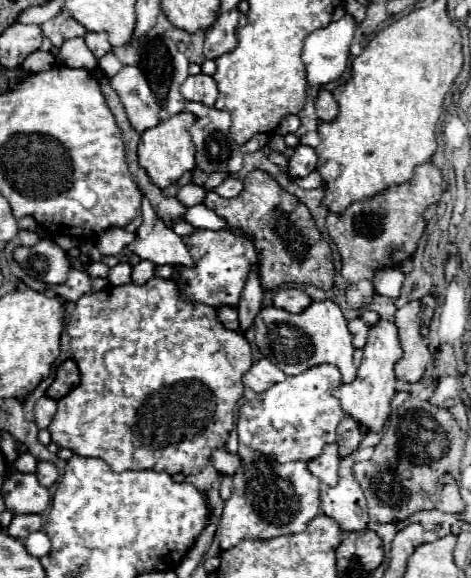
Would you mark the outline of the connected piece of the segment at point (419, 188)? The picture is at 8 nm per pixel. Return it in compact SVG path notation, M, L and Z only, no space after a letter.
M425 162L415 168L415 174L409 182L393 186L369 200L353 202L343 214L329 212L327 216L327 230L331 240L337 244L337 250L341 254L341 275L345 278L345 298L347 306L353 310L361 310L369 306L369 302L375 298L373 278L379 270L395 268L405 260L411 260L417 242L425 232L425 218L423 212L439 202L443 192L443 178L437 166L431 162Z

